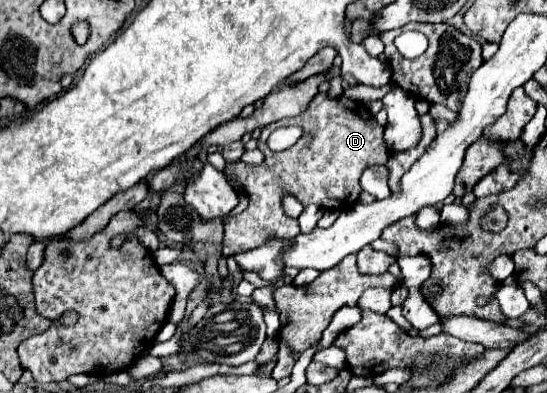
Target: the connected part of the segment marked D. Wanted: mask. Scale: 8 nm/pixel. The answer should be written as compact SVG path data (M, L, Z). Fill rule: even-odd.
M319 92L311 104L307 106L307 110L303 110L303 114L299 114L297 118L287 118L279 120L279 122L271 123L261 132L259 138L259 150L265 154L265 162L259 166L251 166L245 162L235 162L225 166L224 174L230 182L233 180L239 182L239 192L243 192L249 198L249 206L247 210L243 210L241 214L227 214L223 216L223 226L225 226L225 240L223 240L223 254L231 256L237 252L245 252L245 250L253 250L263 246L265 242L269 242L271 238L275 240L289 240L295 238L295 234L299 234L299 224L297 220L289 218L283 208L281 208L281 198L285 192L293 194L297 200L301 200L301 204L317 204L323 206L325 210L349 210L359 194L361 194L361 186L359 186L359 176L367 166L373 164L385 164L387 162L387 148L385 148L385 140L383 140L383 126L379 126L375 122L375 118L369 114L369 110L349 98L337 98L337 100L329 100L327 94ZM289 124L297 124L303 128L303 136L287 150L283 152L273 152L267 146L267 138L273 130Z

